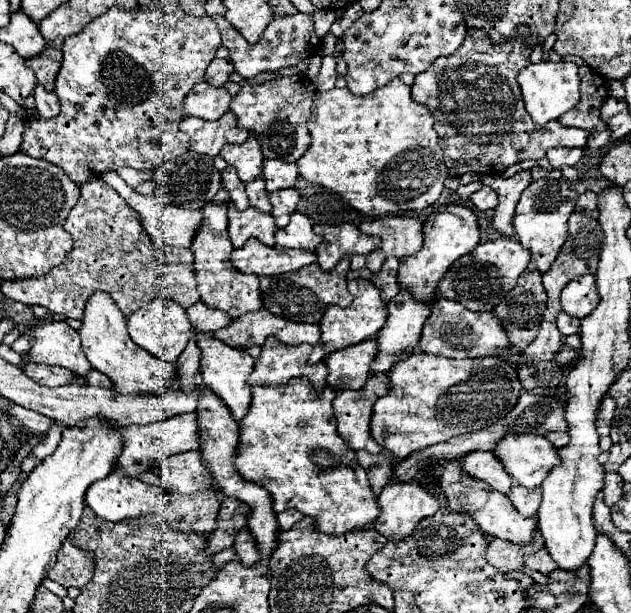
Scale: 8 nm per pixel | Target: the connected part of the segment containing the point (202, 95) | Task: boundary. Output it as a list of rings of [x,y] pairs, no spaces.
[[[197,83],[193,91],[187,93],[181,105],[181,115],[197,115],[209,121],[219,119],[231,103],[231,95],[223,87],[211,87],[209,83]]]

